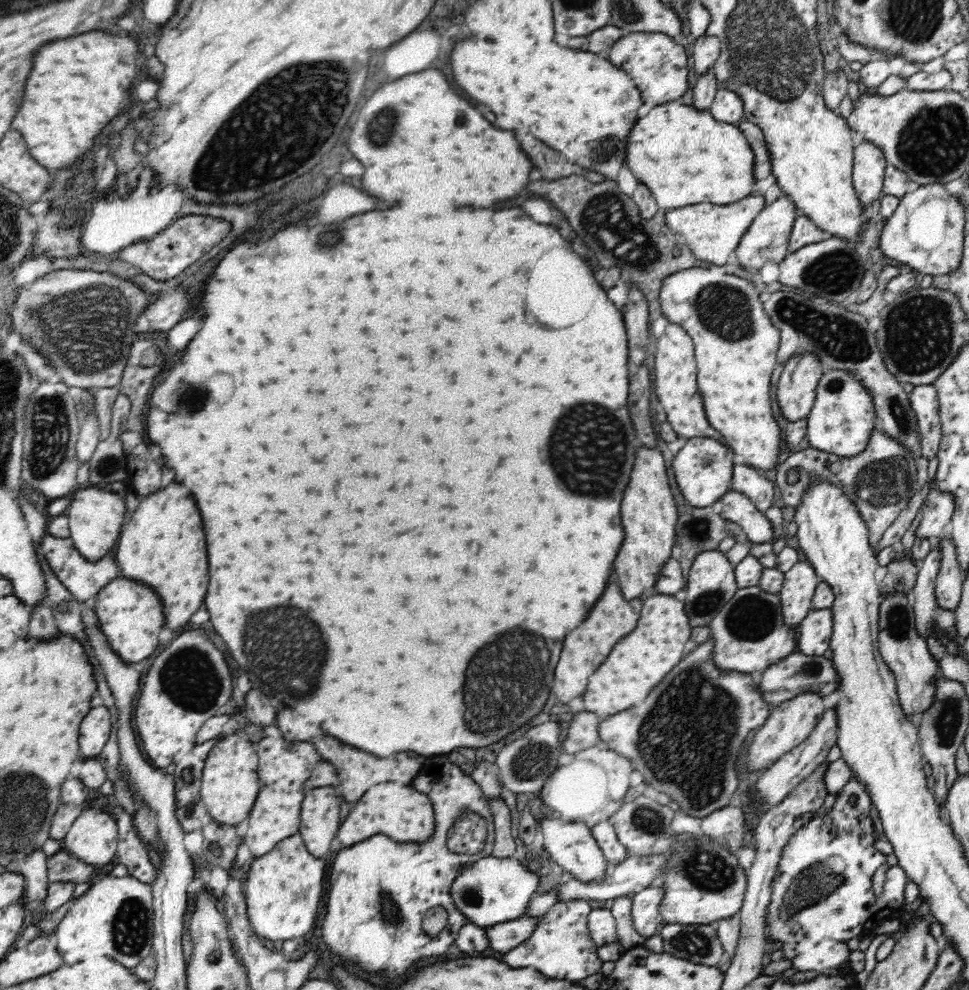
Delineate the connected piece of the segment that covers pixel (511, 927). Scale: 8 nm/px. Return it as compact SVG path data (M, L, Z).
M524 916L518 920L484 927L490 941L489 953L494 951L506 953L520 946L532 936L536 926L538 926L538 917Z

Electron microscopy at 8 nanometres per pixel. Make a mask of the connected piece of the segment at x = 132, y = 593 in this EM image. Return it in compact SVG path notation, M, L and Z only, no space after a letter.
M124 576L116 577L97 593L94 611L112 651L123 661L130 664L140 662L152 656L158 648L158 638L164 628L164 605L150 585Z

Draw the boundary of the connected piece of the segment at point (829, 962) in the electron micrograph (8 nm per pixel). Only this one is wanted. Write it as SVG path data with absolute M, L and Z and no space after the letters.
M824 939L805 953L798 953L792 958L792 966L798 971L837 968L850 958L850 948L847 941Z

